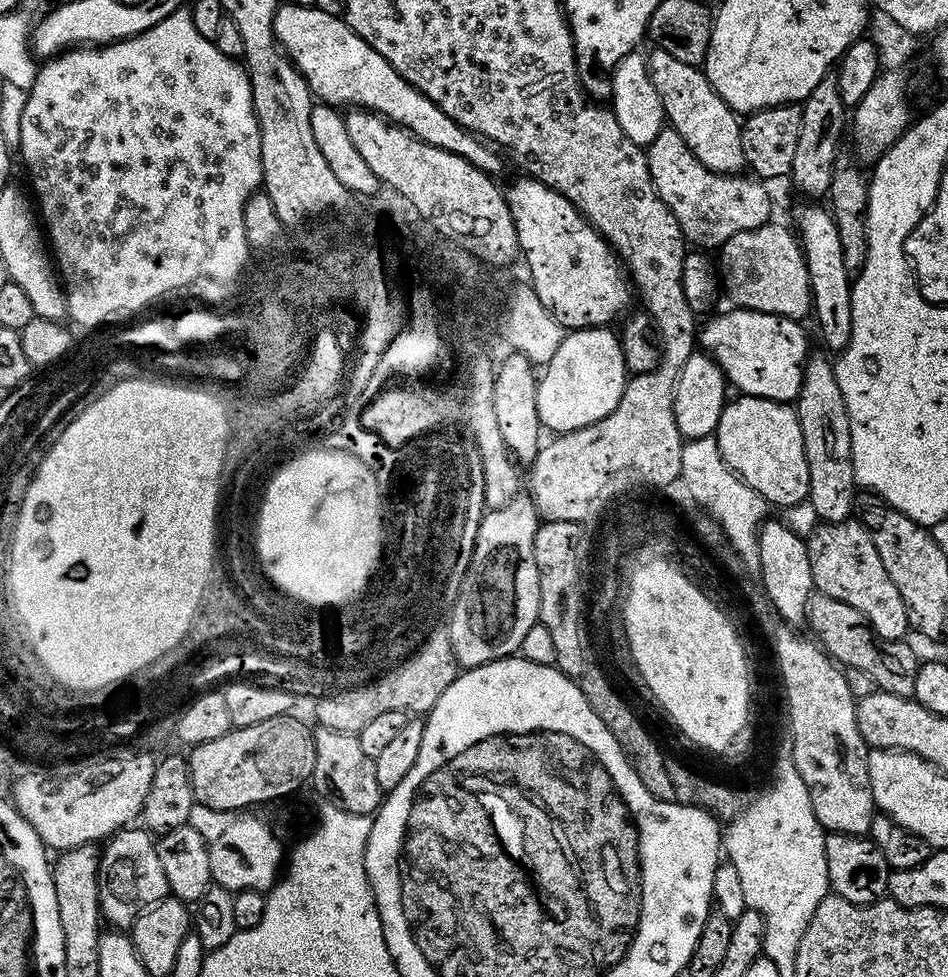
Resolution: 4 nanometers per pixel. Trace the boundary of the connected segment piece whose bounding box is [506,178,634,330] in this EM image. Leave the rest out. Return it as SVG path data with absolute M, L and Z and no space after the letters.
M523 179L514 181L506 188L506 195L510 214L518 230L522 260L528 263L528 272L532 275L531 291L536 293L538 302L542 302L542 306L546 306L549 314L566 330L611 325L615 316L623 317L629 311L628 303L634 300L634 292L625 269L618 263L608 241L577 212L565 196L541 180Z

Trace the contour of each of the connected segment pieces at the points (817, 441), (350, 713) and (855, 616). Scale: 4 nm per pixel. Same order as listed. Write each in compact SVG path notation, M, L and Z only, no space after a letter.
M823 351L820 352L813 356L811 353L805 359L804 377L800 380L800 393L796 396L794 407L798 422L801 423L809 470L809 494L806 502L814 506L817 521L837 524L853 515L858 485L852 465L852 435L846 402L838 386L833 361Z
M444 630L434 633L413 656L406 657L397 668L391 668L377 675L371 682L361 683L361 688L348 688L337 696L329 694L319 697L315 701L315 723L321 728L358 734L362 726L366 726L366 722L371 722L373 718L378 718L378 714L387 714L390 710L427 714L432 711L438 698L446 694L446 686L450 686L450 682L454 682L458 675L454 650L451 649L447 631Z
M819 594L813 595L808 602L806 624L807 627L812 627L811 635L837 665L865 671L879 691L914 697L914 678L918 674L921 661L916 660L916 652L908 645L907 639L883 640L868 625L868 619L858 610L854 610L854 606L846 606L846 602L838 602L838 598Z

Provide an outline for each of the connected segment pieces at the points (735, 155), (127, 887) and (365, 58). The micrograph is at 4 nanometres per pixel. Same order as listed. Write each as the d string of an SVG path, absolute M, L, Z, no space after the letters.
M653 47L651 51L646 56L648 73L654 90L658 90L665 121L682 134L682 142L690 146L702 166L727 176L743 173L746 165L742 154L741 117L716 93L714 86L710 86L706 74L697 65L678 62L678 58L661 48Z
M129 826L120 829L115 836L107 841L102 852L102 883L100 886L100 914L105 921L108 920L113 929L128 930L132 923L138 919L141 912L160 903L169 895L168 883L166 882L166 870L162 868L162 858L156 849L157 841L153 833L147 827Z
M281 3L274 14L274 34L289 60L307 80L308 89L317 101L333 106L352 104L348 106L356 110L376 112L385 120L391 120L393 124L405 128L422 142L466 158L466 162L470 162L478 170L489 174L496 174L499 170L502 156L495 147L489 146L473 132L466 131L452 118L442 114L442 110L438 110L438 106L434 106L417 88L410 86L410 82L406 82L406 78L402 78L402 74L398 74L398 70L394 70L394 66L390 66L390 62L386 62L386 58L382 58L382 54L378 54L374 46L370 46L358 34L354 34L352 27L337 13L335 16L324 8L311 8L308 4Z

